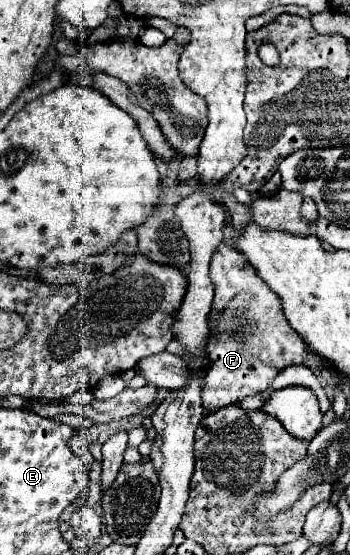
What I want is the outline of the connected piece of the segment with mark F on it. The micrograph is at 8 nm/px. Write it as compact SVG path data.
M226 243L218 247L210 263L210 277L216 295L208 315L210 341L206 353L210 365L202 387L202 407L206 415L248 395L266 391L282 369L302 365L310 351L306 341L292 331L286 321L280 297L234 247Z

